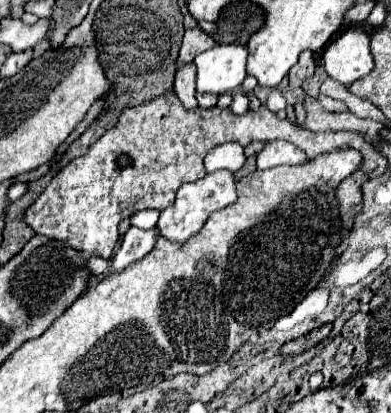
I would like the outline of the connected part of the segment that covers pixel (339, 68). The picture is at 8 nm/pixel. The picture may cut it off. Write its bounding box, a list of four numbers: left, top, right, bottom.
[323,30,375,86]

